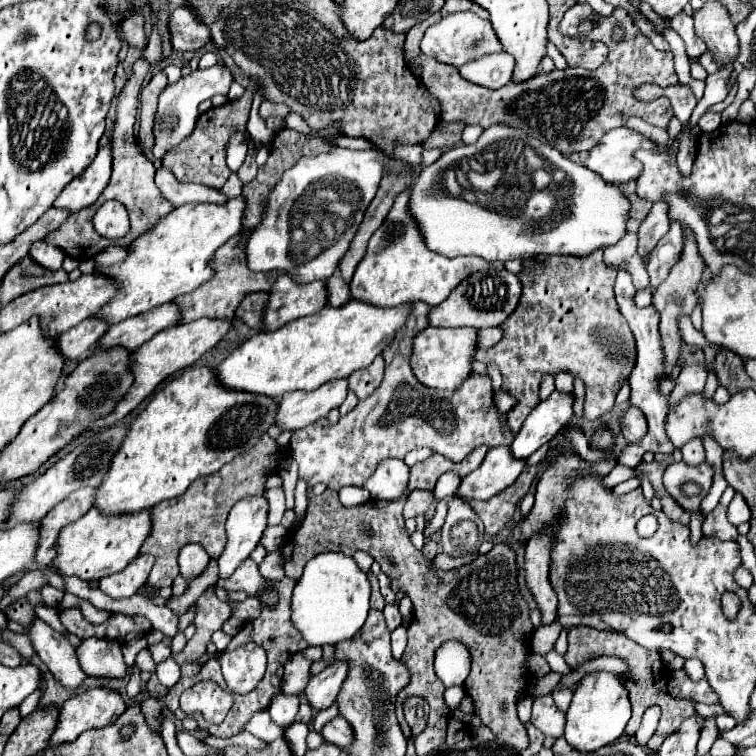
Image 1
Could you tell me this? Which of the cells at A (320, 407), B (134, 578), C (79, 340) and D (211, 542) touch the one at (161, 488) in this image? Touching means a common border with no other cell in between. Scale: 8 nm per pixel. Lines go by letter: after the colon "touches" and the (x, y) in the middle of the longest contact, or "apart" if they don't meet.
A: touches (275, 411)
B: apart
C: apart
D: touches (209, 473)

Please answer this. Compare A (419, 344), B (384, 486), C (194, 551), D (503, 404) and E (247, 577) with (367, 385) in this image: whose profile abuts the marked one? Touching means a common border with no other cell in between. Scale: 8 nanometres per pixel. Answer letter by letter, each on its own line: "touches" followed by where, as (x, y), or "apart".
A: apart
B: apart
C: apart
D: apart
E: apart

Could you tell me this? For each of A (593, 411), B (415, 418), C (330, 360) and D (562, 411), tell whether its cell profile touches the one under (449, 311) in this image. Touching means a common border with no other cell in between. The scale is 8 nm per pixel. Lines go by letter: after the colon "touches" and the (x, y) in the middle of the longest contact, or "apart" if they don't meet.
A: touches (519, 299)
B: touches (427, 316)
C: apart
D: apart

